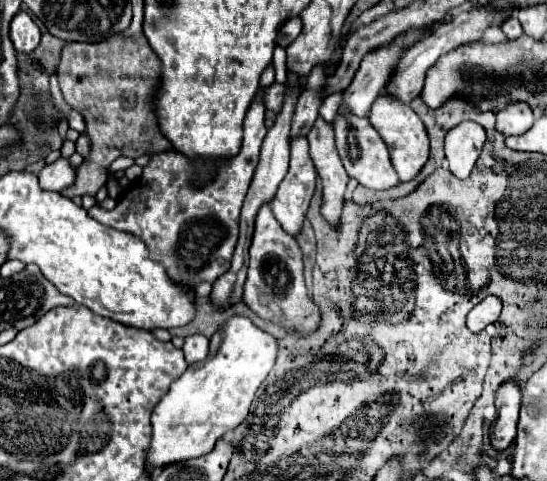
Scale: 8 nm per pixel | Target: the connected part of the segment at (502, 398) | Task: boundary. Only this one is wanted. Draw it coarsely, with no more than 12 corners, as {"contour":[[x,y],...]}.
{"contour":[[507,381],[497,391],[491,445],[505,451],[517,435],[521,389]]}

